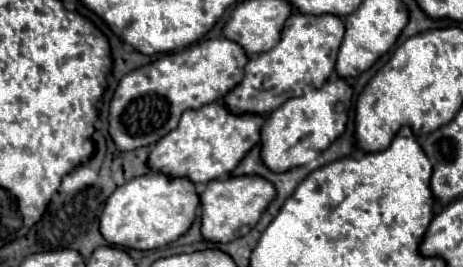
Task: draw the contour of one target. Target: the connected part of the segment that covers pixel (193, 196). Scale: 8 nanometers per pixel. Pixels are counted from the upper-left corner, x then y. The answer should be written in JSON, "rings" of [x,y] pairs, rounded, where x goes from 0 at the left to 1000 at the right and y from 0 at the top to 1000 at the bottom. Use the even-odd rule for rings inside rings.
{"rings":[[[320,644],[251,704],[216,801],[216,876],[238,921],[285,936],[337,936],[389,891],[415,839],[432,734],[406,667],[363,674],[354,652]]]}

